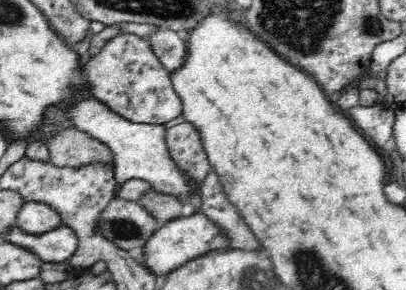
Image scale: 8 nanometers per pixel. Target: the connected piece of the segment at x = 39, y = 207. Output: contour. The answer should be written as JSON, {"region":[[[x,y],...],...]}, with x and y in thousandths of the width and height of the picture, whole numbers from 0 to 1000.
{"region":[[[59,690],[42,728],[42,779],[67,803],[111,803],[153,772],[145,738],[101,697]]]}

